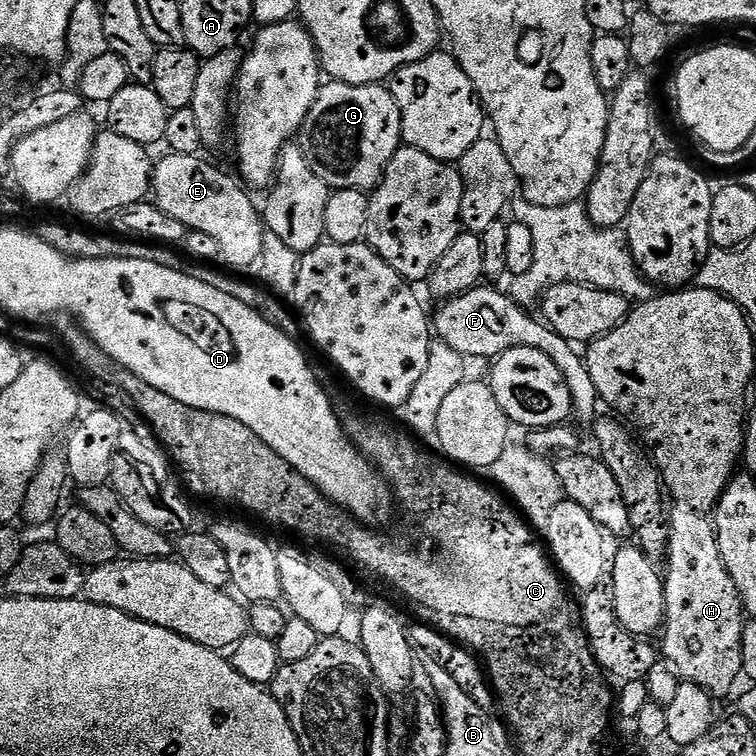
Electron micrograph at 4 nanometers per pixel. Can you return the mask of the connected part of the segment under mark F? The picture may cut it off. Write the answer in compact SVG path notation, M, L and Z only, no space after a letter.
M477 286L477 287L473 288L471 291L464 292L462 295L456 296L455 298L447 300L444 303L441 303L439 305L440 310L437 312L436 316L434 314L432 324L434 327L435 335L441 340L441 343L444 343L444 344L450 346L450 348L452 350L458 351L460 356L463 356L463 357L469 358L469 359L471 359L471 357L472 357L472 358L489 358L489 360L490 360L490 359L493 359L495 357L500 356L502 353L505 353L506 350L516 349L516 348L526 348L526 349L534 349L534 350L541 351L542 354L544 354L545 356L550 358L550 360L552 362L554 362L554 366L557 366L558 370L560 370L562 373L563 380L566 382L567 389L570 390L572 410L574 413L575 420L577 419L579 424L582 426L586 426L586 428L593 427L593 425L598 417L598 411L596 411L596 410L597 410L598 406L600 407L600 399L597 394L597 387L594 386L593 378L589 374L588 365L585 362L585 359L581 355L579 357L577 354L577 352L579 352L579 351L571 343L569 343L568 340L562 338L560 335L557 334L557 332L553 331L552 328L550 328L550 327L548 327L548 325L544 324L543 321L540 321L537 317L534 317L535 318L534 319L534 318L528 316L525 313L527 311L521 305L519 305L515 300L513 300L512 297L510 297L507 293L502 294L492 288L484 288L484 287L485 286Z

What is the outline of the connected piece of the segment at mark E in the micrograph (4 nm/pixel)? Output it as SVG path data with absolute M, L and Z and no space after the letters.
M168 154L165 160L157 159L152 173L154 202L170 218L178 218L185 229L210 234L218 242L220 260L228 263L229 269L248 268L251 264L253 267L260 259L266 235L261 209L252 205L249 193L235 175L227 176L200 159L199 155L186 154Z

